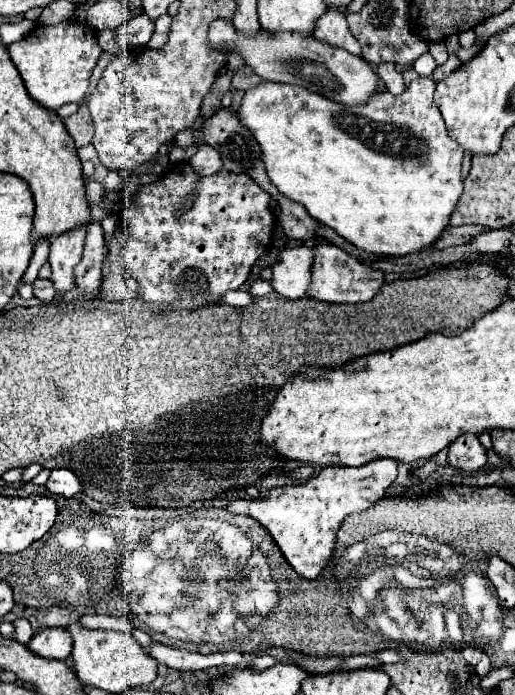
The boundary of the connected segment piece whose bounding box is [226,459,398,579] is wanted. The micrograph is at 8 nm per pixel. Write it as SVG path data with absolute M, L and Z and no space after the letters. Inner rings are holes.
M376 459L362 467L326 467L320 475L306 481L306 485L274 487L264 499L236 499L228 503L226 511L256 519L272 535L294 571L306 579L314 579L332 555L342 519L380 501L396 479L396 467L398 461L394 459Z

